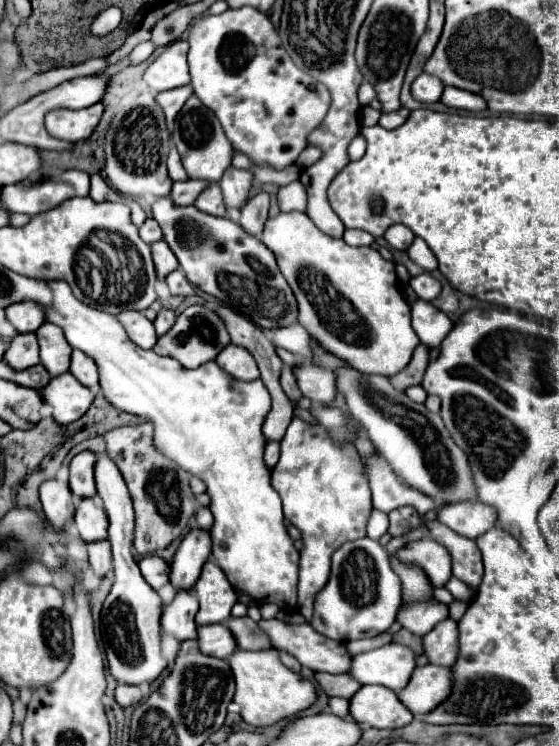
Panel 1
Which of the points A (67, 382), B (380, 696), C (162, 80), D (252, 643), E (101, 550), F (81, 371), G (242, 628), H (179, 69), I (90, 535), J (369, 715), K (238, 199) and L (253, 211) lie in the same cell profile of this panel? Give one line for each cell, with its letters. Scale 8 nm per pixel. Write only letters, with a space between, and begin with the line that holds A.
A
B J
C H
D G
E
F
I
K
L

